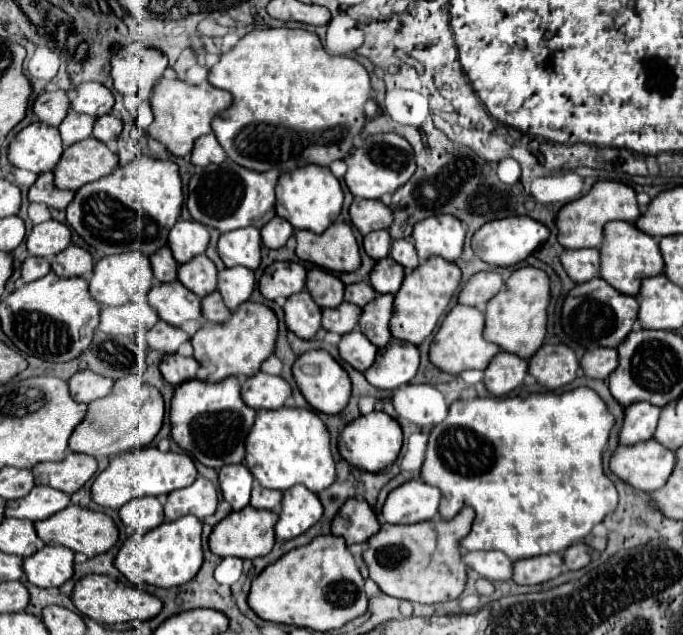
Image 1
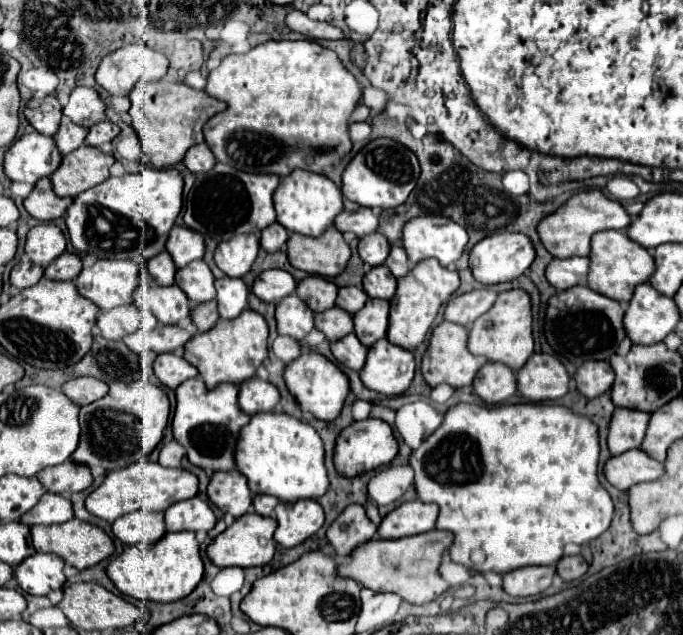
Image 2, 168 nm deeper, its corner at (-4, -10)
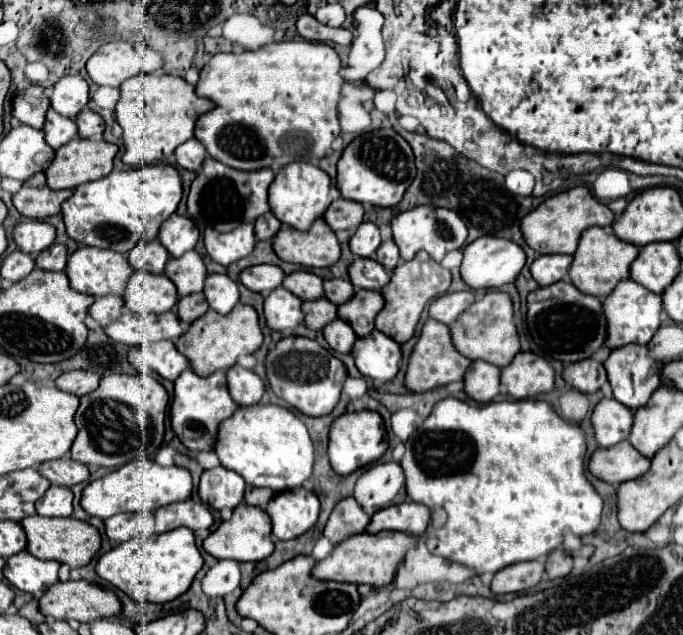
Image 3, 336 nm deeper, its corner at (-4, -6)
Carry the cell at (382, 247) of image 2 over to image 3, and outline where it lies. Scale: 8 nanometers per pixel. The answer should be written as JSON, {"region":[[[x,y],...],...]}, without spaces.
{"region":[[[370,221],[362,223],[356,229],[354,237],[350,239],[350,249],[358,257],[374,257],[378,247],[380,247],[380,233],[378,233],[378,227]]]}

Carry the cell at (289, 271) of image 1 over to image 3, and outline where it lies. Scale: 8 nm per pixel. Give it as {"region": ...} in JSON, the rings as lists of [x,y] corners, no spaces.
{"region":[[[254,265],[240,273],[240,281],[250,291],[268,293],[274,287],[280,287],[284,281],[284,271],[278,265]]]}

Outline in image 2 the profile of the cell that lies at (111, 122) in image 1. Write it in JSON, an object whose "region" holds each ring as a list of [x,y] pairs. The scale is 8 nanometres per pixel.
{"region":[[[102,121],[102,123],[96,123],[94,127],[88,129],[88,135],[86,135],[84,143],[86,145],[92,145],[92,147],[100,147],[102,143],[112,141],[118,133],[120,133],[118,125],[110,123],[110,121]]]}

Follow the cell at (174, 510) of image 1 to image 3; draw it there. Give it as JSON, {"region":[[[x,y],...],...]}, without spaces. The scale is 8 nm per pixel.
{"region":[[[192,499],[164,505],[156,511],[156,533],[166,533],[176,527],[188,527],[192,531],[208,529],[212,525],[212,513],[206,505]]]}

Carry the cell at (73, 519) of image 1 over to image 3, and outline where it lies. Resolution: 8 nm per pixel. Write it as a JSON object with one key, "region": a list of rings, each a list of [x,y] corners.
{"region":[[[32,515],[32,517],[22,519],[20,523],[28,537],[26,551],[36,555],[38,559],[52,559],[58,563],[66,563],[70,567],[84,567],[100,551],[100,545],[102,545],[102,537],[100,537],[98,529],[88,525],[86,521],[78,521],[74,517],[50,519],[50,517]]]}

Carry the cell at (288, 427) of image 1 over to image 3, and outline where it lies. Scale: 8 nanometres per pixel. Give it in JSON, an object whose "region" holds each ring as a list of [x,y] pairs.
{"region":[[[280,405],[240,407],[234,419],[222,423],[214,451],[220,463],[242,475],[250,487],[270,487],[276,493],[300,487],[314,471],[314,443],[306,425]]]}

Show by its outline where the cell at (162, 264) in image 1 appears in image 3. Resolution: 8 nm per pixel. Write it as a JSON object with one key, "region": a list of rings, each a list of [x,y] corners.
{"region":[[[158,239],[150,241],[150,243],[138,243],[138,247],[134,247],[134,251],[130,251],[128,255],[132,267],[136,269],[146,269],[150,273],[164,273],[164,267],[170,259],[170,253],[162,247],[162,243]]]}

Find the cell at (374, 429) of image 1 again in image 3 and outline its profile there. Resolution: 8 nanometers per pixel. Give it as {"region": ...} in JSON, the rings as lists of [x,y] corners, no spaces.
{"region":[[[348,411],[342,417],[334,419],[330,427],[330,443],[328,443],[328,457],[330,465],[338,475],[350,475],[352,471],[366,467],[378,461],[388,449],[388,439],[384,431],[382,417],[376,411]]]}

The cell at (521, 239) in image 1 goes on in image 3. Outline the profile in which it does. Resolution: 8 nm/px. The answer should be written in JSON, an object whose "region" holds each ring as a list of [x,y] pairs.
{"region":[[[486,235],[486,237],[478,237],[476,241],[464,247],[464,261],[462,261],[460,273],[462,273],[462,279],[472,289],[498,289],[506,283],[516,281],[524,263],[526,263],[526,253],[518,243],[510,239]]]}

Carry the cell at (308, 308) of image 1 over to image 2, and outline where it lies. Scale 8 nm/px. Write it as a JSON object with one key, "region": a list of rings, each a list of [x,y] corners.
{"region":[[[290,295],[276,305],[276,325],[278,335],[300,341],[314,327],[314,313],[298,299],[298,295]]]}

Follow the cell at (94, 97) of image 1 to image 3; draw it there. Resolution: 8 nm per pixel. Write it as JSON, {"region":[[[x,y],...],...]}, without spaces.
{"region":[[[68,75],[54,85],[50,103],[60,115],[76,121],[78,111],[84,111],[90,101],[88,83],[80,75]]]}

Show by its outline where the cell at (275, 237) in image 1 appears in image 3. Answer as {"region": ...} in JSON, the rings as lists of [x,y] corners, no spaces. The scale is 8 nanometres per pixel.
{"region":[[[272,213],[262,215],[262,219],[256,219],[256,223],[254,223],[254,231],[260,241],[274,239],[274,235],[280,231],[280,227],[282,227],[282,223]]]}

